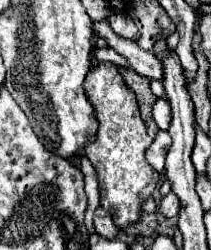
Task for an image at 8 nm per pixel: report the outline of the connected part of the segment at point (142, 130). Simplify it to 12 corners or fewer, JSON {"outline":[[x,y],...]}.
{"outline":[[112,62],[84,90],[100,122],[86,146],[100,206],[118,228],[142,214],[160,174],[136,94]]}

